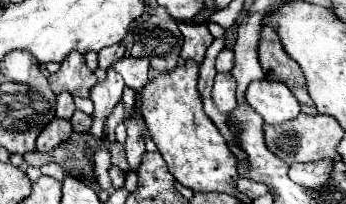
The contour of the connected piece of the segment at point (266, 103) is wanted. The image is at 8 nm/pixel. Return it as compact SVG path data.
M253 81L247 89L247 103L265 119L269 125L281 125L299 115L299 101L293 97L289 87L281 81Z

